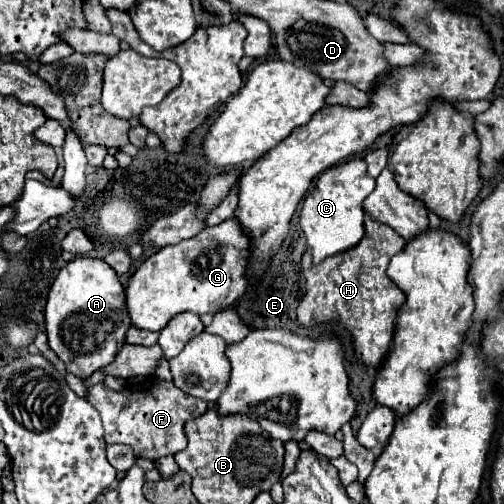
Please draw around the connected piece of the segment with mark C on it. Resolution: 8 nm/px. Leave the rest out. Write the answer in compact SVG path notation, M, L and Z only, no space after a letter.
M349 158L343 164L331 166L317 178L315 188L307 194L303 202L301 222L299 222L301 230L305 232L307 246L313 250L315 264L323 262L327 256L339 254L359 244L359 240L365 234L363 200L371 194L373 188L375 180L367 174L367 164L363 158Z

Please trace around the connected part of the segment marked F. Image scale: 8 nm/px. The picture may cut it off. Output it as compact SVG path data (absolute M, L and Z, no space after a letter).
M157 376L145 378L143 382L135 384L135 386L125 386L123 390L115 392L111 388L107 388L105 384L95 384L89 386L89 394L87 400L91 400L91 404L95 406L95 410L99 412L101 420L103 420L103 438L107 444L129 444L135 450L135 458L147 458L147 460L157 460L163 458L167 454L177 454L187 446L187 436L185 436L185 422L191 418L197 418L199 414L203 414L209 406L207 402L199 400L199 398L191 398L189 394L185 394L183 390L179 390L173 382L161 380Z

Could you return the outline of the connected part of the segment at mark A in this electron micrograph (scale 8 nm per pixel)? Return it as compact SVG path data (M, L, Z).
M77 256L59 270L47 296L45 332L49 348L65 362L67 372L85 380L95 370L105 368L123 348L129 326L125 290L109 264L99 258Z

